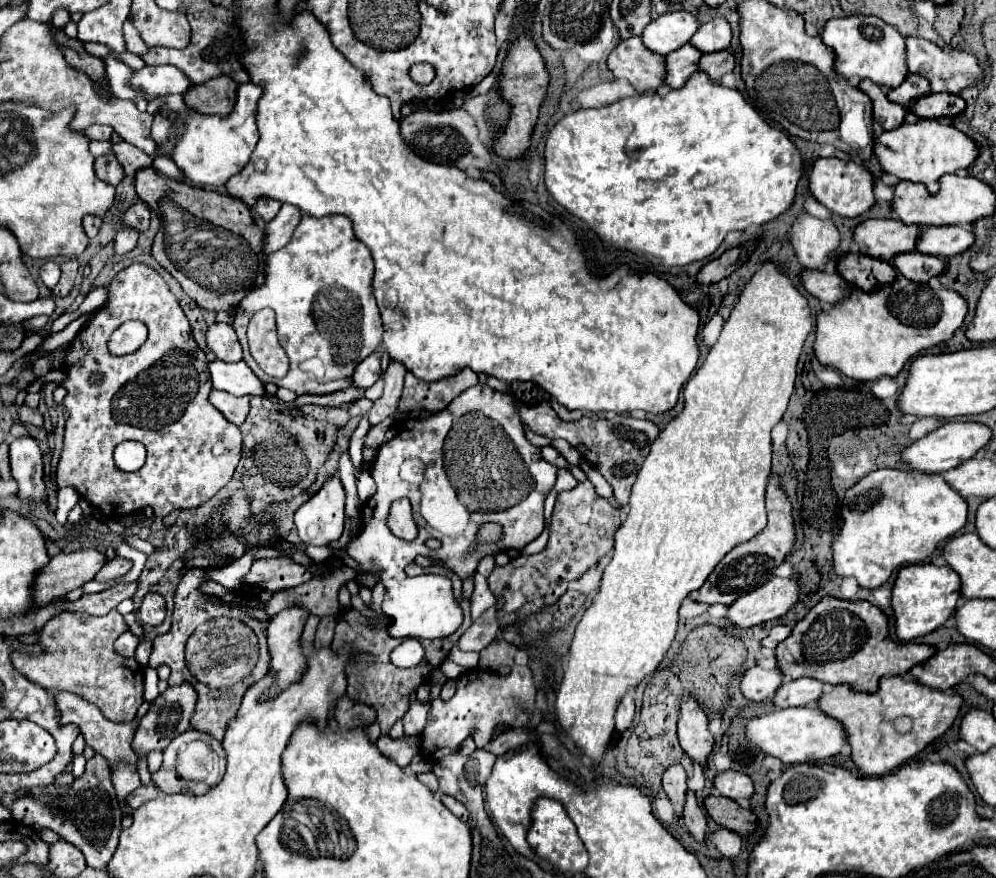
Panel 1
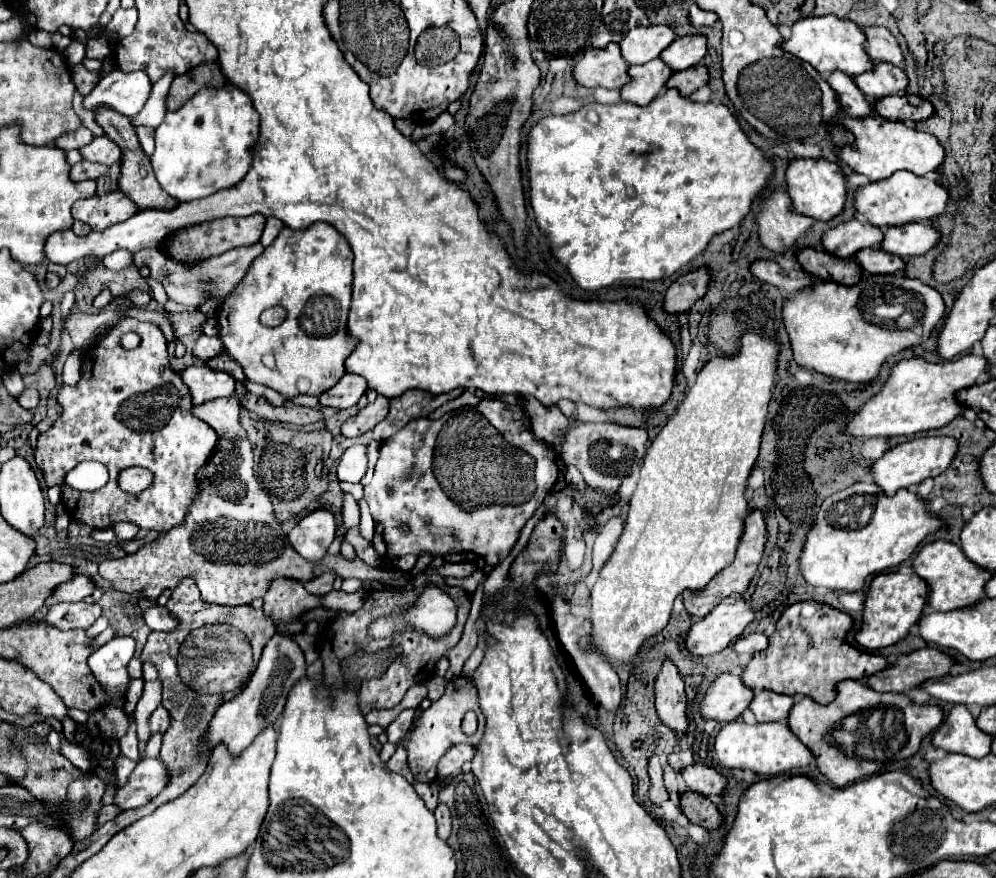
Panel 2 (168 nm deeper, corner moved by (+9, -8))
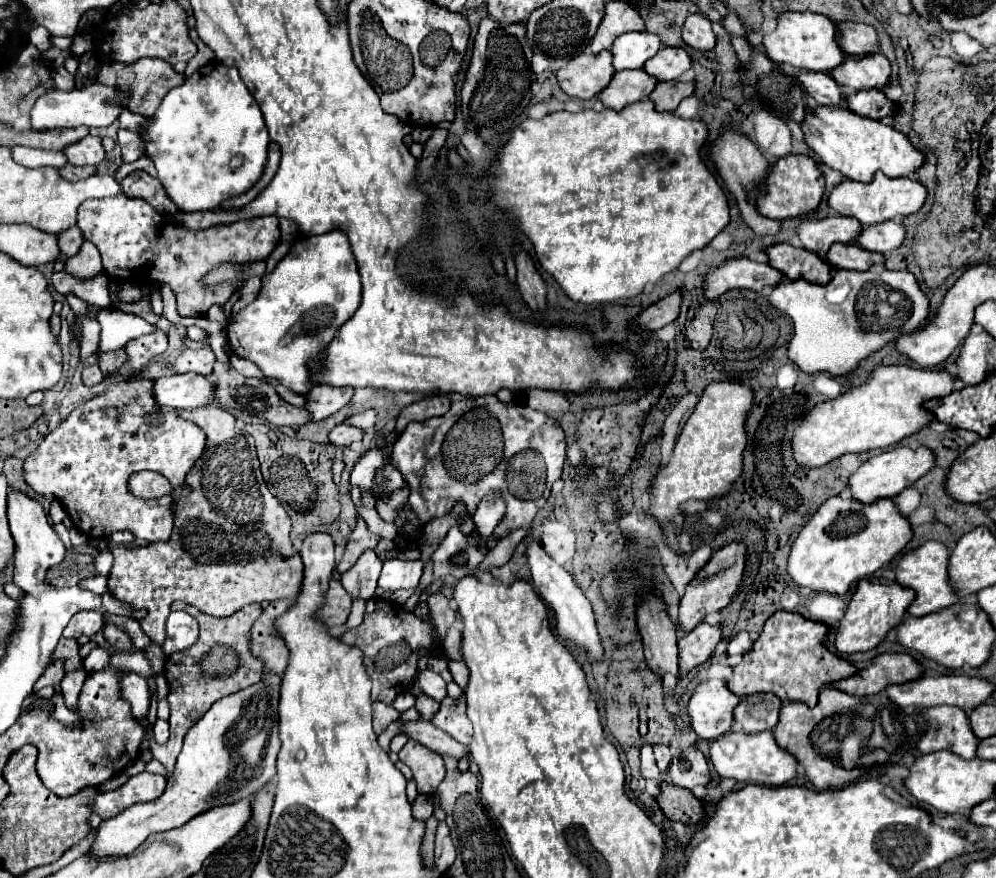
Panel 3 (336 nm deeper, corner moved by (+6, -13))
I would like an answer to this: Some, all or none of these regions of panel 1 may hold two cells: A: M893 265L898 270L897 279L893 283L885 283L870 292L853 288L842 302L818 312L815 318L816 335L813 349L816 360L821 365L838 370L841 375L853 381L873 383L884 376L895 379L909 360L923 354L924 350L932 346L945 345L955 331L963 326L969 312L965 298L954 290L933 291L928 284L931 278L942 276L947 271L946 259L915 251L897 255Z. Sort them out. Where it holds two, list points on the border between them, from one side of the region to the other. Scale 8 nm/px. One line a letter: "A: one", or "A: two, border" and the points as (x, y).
A: two, border (898, 275), (901, 274), (909, 280), (927, 284)

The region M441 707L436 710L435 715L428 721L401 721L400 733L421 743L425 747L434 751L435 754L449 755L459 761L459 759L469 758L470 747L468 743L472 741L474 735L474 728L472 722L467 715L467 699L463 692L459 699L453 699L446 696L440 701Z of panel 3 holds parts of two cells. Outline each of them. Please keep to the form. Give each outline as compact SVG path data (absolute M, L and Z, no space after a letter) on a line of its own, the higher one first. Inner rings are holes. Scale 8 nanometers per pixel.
M463 692L459 699L446 696L440 703L441 707L430 719L431 724L463 744L470 743L474 735L474 728L467 715L465 693Z
M430 720L428 721L401 721L400 733L421 743L425 747L434 751L435 754L449 755L459 761L459 759L469 758L470 747L468 743L463 744L448 733L440 731L438 727L434 727Z

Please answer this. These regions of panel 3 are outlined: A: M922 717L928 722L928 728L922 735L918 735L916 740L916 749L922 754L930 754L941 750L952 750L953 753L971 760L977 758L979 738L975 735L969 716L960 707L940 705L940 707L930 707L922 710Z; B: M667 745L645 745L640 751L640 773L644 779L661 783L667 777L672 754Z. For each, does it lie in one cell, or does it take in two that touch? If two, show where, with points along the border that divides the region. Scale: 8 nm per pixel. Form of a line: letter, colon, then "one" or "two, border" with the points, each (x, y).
A: one
B: two, border (653, 746), (656, 767), (664, 777)

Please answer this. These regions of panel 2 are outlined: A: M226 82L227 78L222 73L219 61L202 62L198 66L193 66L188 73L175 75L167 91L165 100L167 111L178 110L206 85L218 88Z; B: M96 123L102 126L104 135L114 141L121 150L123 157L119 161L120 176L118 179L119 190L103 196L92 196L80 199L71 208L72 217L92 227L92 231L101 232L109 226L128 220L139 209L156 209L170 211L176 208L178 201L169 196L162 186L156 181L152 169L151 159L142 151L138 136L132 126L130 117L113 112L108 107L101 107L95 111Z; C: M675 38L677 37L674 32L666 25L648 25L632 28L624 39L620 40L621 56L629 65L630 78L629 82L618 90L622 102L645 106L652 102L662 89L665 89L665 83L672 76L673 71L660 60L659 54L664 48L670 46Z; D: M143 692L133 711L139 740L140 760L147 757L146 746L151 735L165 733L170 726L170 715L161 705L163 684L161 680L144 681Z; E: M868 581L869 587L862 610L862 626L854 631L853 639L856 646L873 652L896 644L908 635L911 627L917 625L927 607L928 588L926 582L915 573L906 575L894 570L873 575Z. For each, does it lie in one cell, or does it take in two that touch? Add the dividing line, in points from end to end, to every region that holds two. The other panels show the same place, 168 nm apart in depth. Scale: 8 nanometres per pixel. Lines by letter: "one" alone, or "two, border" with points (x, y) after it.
A: one
B: two, border (119, 190), (130, 198), (139, 208)
C: two, border (658, 57), (654, 57), (645, 63), (629, 65)
D: two, border (161, 705), (148, 718), (151, 734)
E: one

